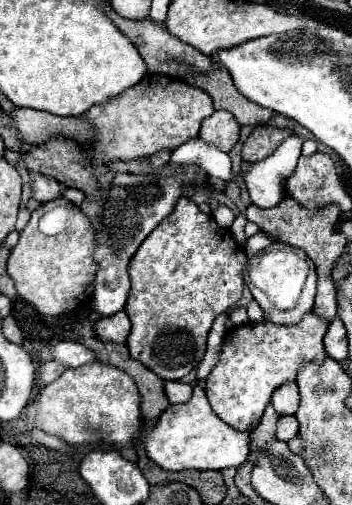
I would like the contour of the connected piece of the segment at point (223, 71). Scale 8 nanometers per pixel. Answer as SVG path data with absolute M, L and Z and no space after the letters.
M219 62L213 64L209 74L191 76L189 82L195 84L197 88L205 90L213 98L215 110L231 112L241 126L261 126L261 124L271 122L271 118L275 116L275 112L271 112L271 110L251 102L249 98L245 98L235 88L233 78L227 72L227 68L221 66Z

